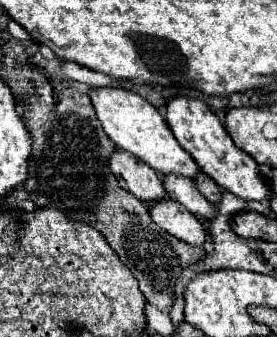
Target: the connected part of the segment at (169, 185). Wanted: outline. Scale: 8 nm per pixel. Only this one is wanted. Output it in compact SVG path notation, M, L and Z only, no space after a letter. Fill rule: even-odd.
M166 174L162 178L162 182L164 182L166 194L170 198L178 200L180 204L184 204L194 216L198 216L200 220L214 218L216 208L198 192L194 180L186 178L186 176L180 176L180 174Z

